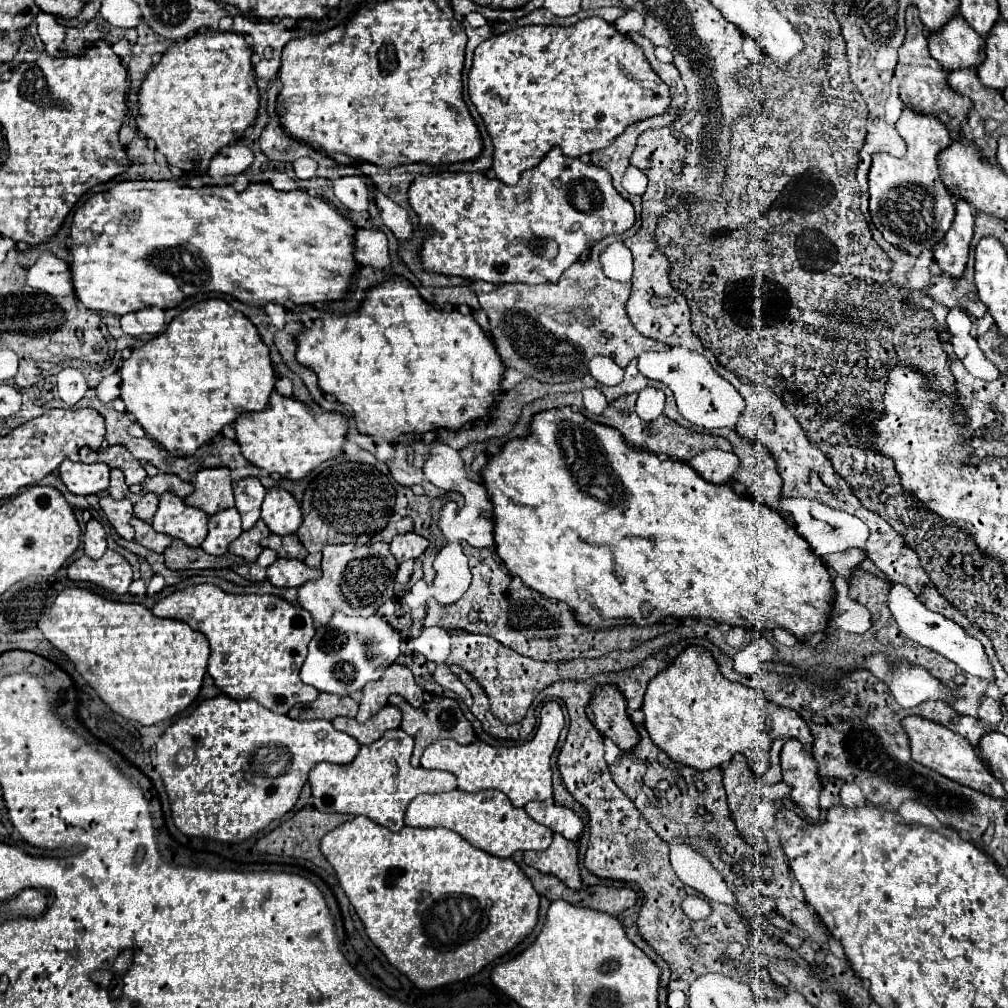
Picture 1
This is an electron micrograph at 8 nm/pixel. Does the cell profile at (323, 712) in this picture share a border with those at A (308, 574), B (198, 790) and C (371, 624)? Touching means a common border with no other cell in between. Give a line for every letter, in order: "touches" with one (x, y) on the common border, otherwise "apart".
A: apart
B: touches (308, 719)
C: touches (336, 694)

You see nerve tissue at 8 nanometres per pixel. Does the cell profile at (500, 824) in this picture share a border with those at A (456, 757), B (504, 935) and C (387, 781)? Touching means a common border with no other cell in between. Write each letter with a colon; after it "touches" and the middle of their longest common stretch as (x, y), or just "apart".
A: touches (493, 789)
B: touches (460, 837)
C: touches (423, 793)

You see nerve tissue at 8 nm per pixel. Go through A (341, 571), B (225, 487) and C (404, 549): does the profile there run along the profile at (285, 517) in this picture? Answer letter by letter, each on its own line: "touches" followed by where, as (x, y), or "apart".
A: apart
B: apart
C: apart

